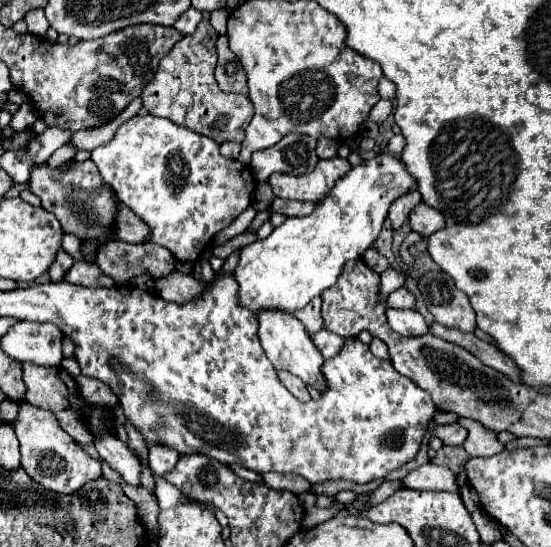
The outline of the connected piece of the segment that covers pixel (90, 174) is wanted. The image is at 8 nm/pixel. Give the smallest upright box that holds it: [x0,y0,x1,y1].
[29,159,117,249]

